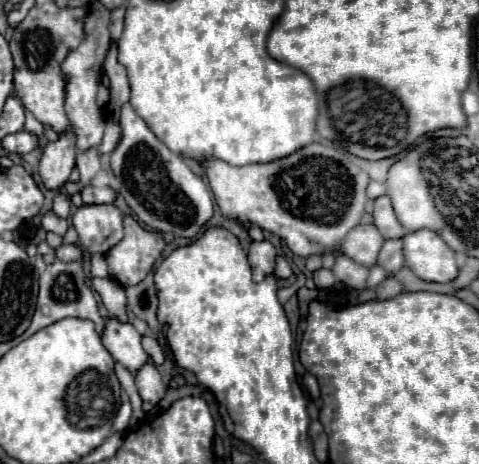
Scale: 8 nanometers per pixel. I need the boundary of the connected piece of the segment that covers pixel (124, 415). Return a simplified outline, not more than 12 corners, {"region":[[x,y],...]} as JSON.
{"region":[[122,403],[112,430],[126,431],[132,416],[131,404]]}

